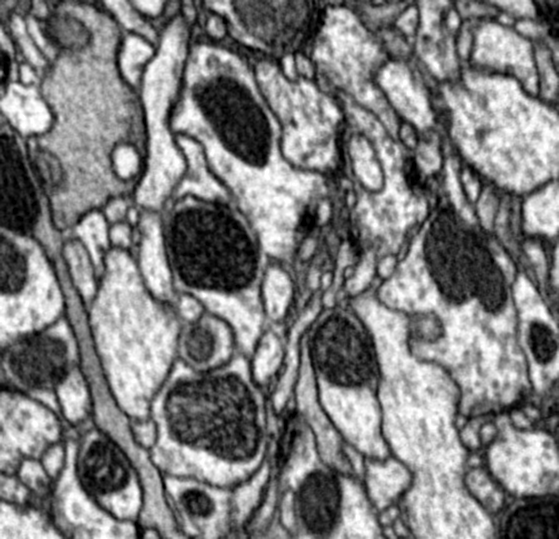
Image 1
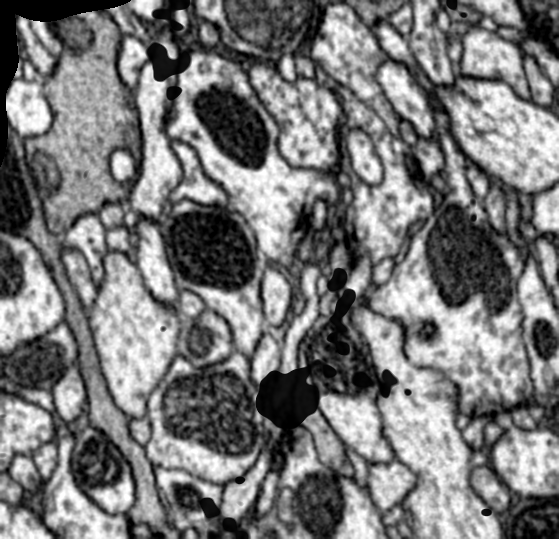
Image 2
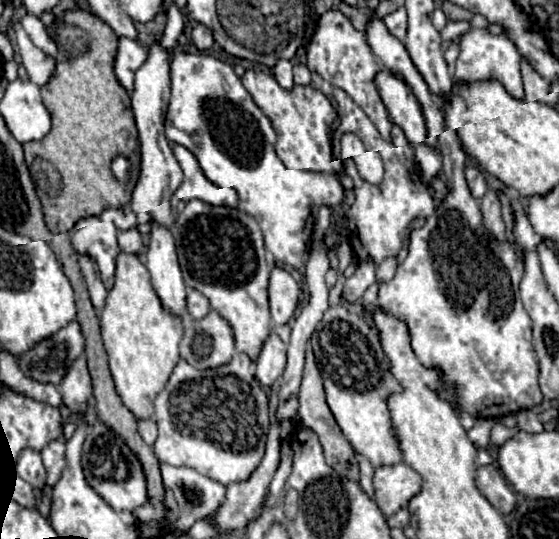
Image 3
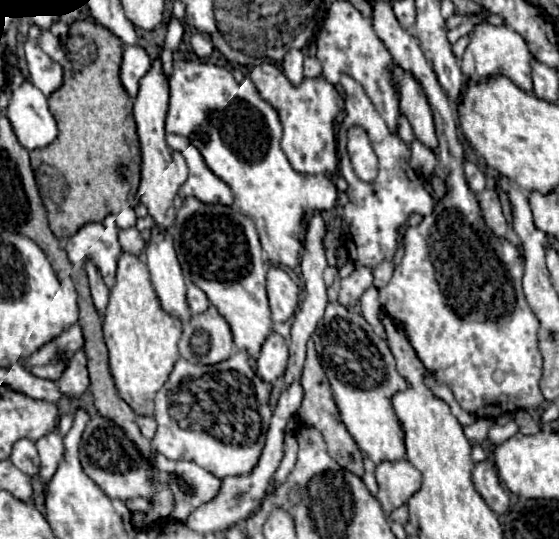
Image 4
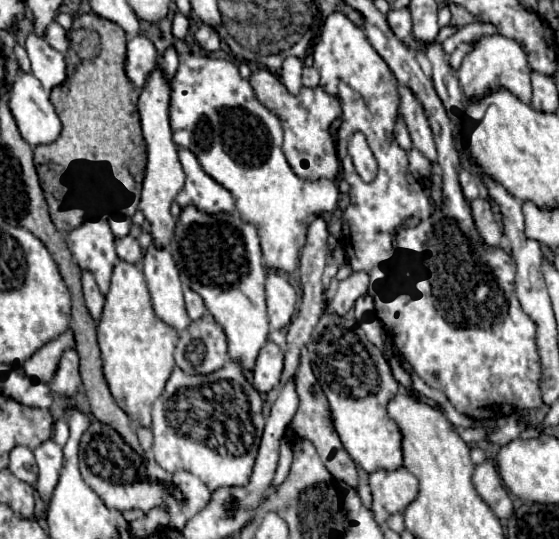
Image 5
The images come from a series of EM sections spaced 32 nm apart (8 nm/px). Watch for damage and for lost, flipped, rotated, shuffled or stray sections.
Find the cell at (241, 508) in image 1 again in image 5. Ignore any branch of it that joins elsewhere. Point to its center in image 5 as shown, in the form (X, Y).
(232, 508)

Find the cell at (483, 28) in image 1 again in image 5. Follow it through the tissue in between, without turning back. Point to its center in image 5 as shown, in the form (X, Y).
(496, 62)

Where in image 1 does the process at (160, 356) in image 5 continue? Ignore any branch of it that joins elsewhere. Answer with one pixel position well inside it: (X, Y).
(135, 335)

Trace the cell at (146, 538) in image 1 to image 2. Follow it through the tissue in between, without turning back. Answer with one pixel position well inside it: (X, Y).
(142, 533)

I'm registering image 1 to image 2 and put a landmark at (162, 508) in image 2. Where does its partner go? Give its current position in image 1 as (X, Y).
(170, 515)

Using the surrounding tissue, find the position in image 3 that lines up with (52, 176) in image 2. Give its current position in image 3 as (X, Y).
(51, 178)

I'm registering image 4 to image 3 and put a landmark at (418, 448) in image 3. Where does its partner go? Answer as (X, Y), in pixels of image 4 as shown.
(418, 444)

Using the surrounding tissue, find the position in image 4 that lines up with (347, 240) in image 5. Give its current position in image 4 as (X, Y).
(347, 239)

